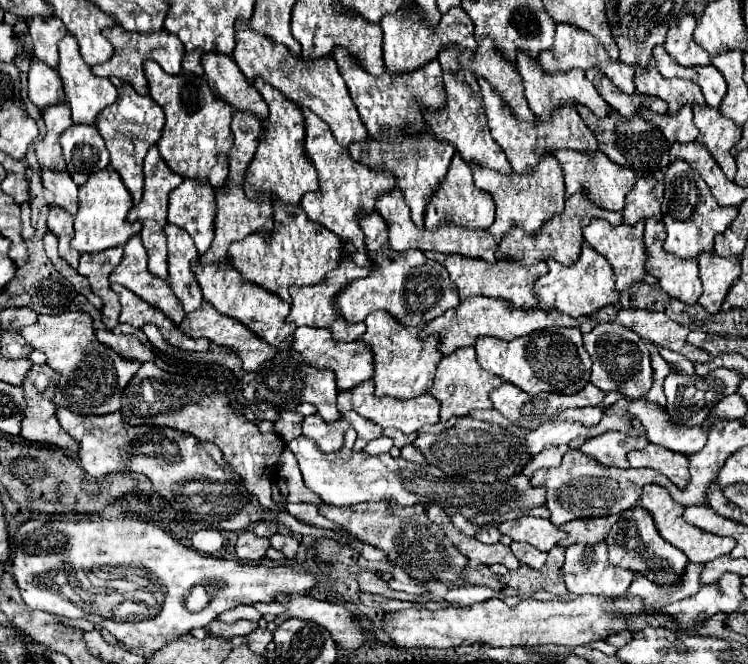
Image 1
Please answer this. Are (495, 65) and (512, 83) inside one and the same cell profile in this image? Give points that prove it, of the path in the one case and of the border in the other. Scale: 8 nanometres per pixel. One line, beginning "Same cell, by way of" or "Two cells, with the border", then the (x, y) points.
Same cell, by way of (502, 75)

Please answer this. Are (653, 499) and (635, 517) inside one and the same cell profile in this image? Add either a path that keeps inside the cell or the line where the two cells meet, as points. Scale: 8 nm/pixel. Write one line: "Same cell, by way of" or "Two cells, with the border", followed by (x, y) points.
Two cells, with the border (637, 504), (642, 506), (642, 508), (646, 508), (652, 514), (660, 536), (672, 544), (672, 546), (679, 548), (688, 557), (689, 561)

